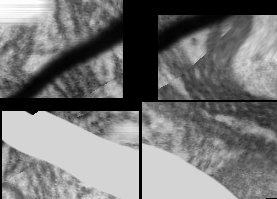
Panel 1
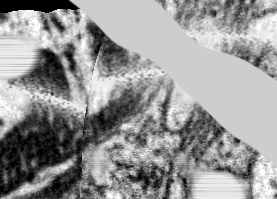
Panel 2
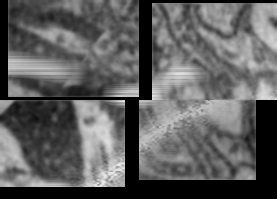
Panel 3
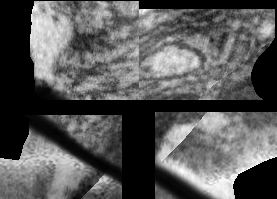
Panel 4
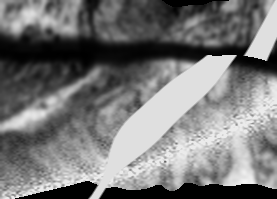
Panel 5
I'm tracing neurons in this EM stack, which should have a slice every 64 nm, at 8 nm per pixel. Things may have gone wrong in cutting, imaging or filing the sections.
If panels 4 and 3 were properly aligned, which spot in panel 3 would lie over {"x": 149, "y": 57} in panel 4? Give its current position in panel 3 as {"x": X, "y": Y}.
{"x": 203, "y": 90}

